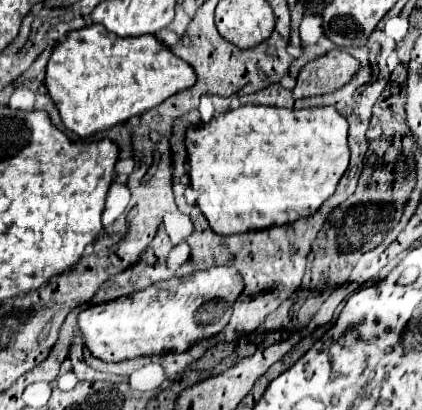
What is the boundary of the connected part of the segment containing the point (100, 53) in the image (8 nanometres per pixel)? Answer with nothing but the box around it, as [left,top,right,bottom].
[46,23,196,137]

